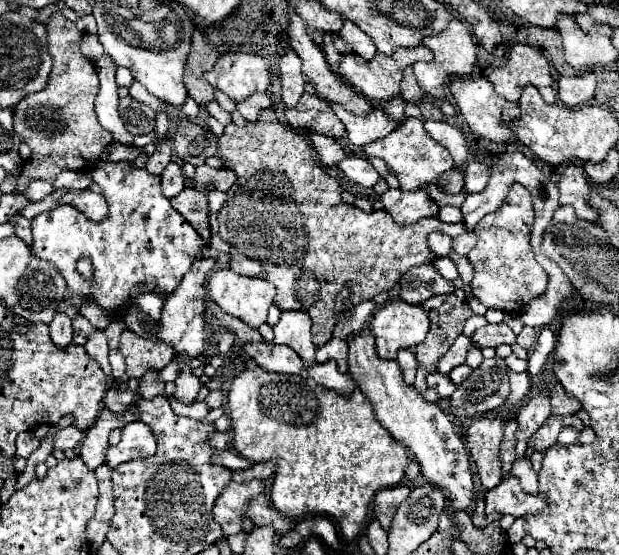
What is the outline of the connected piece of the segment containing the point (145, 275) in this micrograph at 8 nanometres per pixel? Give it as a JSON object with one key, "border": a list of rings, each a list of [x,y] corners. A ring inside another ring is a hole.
{"border":[[[119,161],[119,163],[97,163],[91,170],[93,181],[101,187],[101,195],[107,197],[109,205],[109,217],[95,223],[89,221],[81,211],[73,209],[71,205],[57,205],[51,211],[45,211],[31,219],[31,231],[33,231],[33,243],[31,253],[39,259],[51,261],[63,279],[67,281],[67,293],[65,299],[73,295],[83,295],[87,299],[93,299],[101,309],[113,309],[121,315],[123,309],[129,309],[135,305],[135,299],[141,293],[157,293],[161,297],[167,297],[167,293],[173,293],[179,287],[179,281],[183,275],[191,269],[195,259],[201,259],[203,249],[207,247],[205,241],[201,241],[199,233],[171,207],[169,199],[161,193],[161,179],[147,169],[135,167],[131,161]],[[75,257],[91,257],[95,275],[93,279],[83,279],[75,269]]]}

